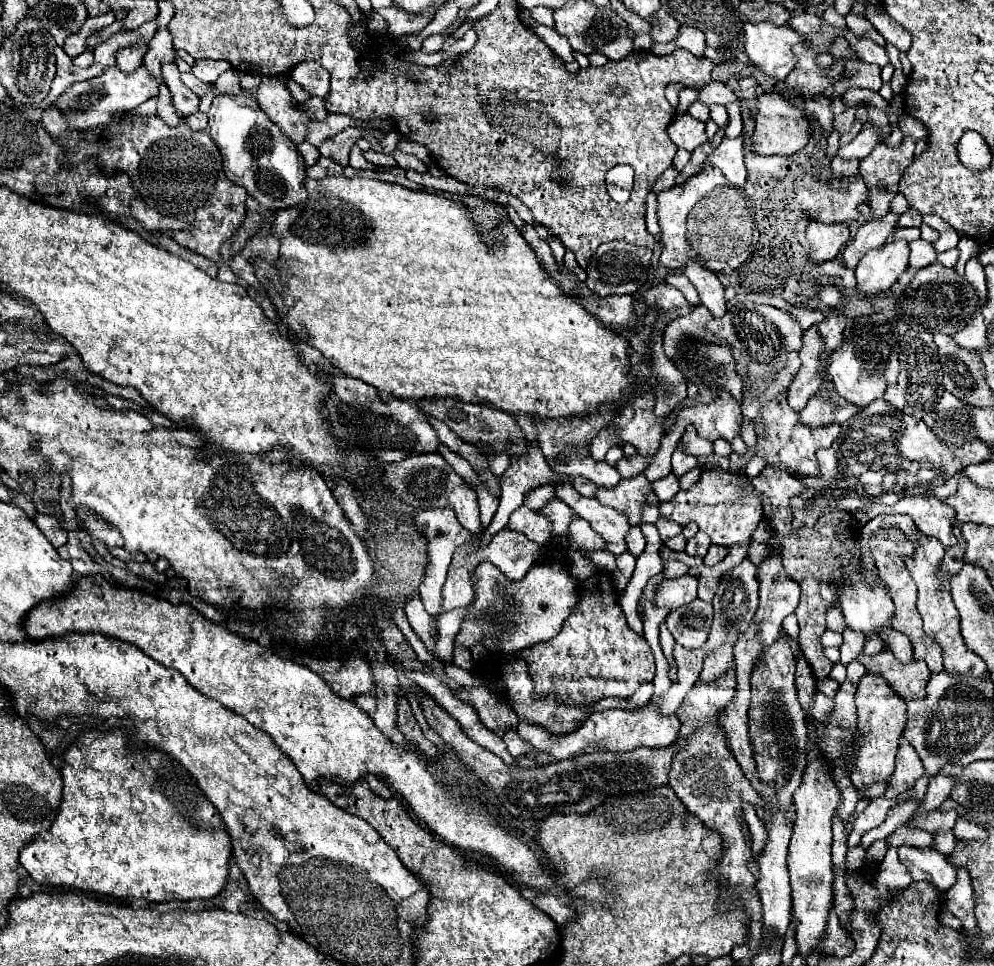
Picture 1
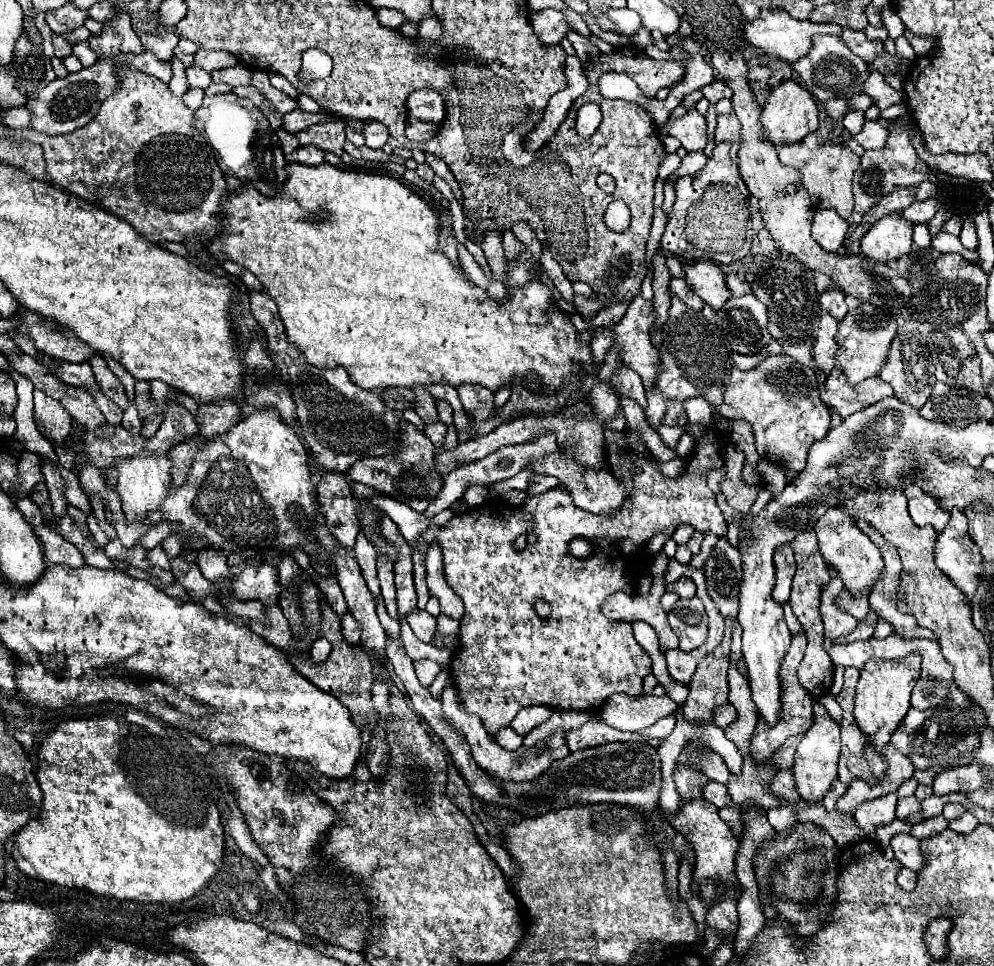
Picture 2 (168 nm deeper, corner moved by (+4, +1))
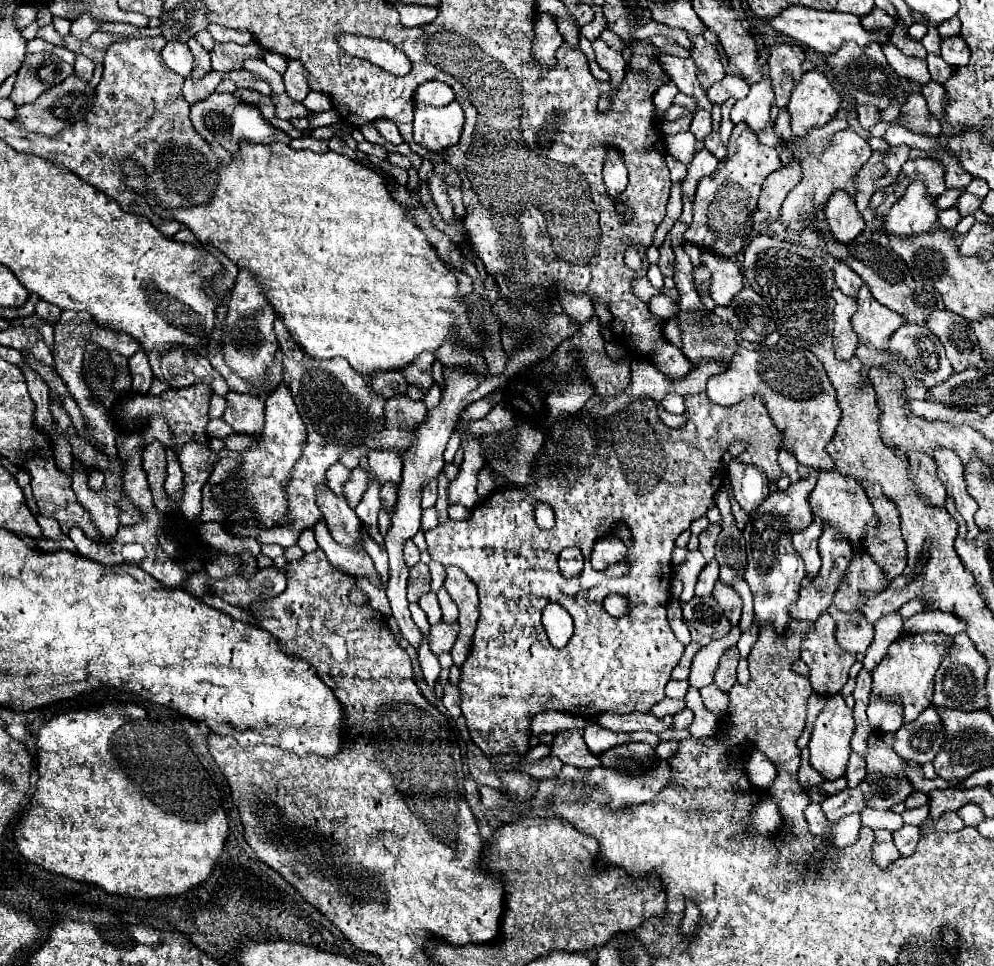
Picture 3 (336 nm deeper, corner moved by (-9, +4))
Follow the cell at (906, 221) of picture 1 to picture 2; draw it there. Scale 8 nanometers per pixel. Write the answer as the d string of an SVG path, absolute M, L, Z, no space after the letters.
M935 197L925 199L925 201L915 201L911 207L907 207L903 211L903 217L913 221L913 223L927 223L933 219L933 215L937 213L939 207L941 207L941 203Z

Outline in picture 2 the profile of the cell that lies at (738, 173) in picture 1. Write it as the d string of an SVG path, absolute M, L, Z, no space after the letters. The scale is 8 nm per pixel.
M729 113L729 115L719 115L717 117L717 131L715 131L715 141L721 143L721 141L729 141L731 145L737 147L741 139L741 125L735 117L735 113Z

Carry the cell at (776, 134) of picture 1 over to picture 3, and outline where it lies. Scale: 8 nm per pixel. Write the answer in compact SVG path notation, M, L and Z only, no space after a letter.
M806 72L794 86L792 98L786 106L790 114L792 134L806 136L812 128L822 126L822 110L824 110L824 124L828 124L838 108L840 108L840 96L830 86L826 76L820 72Z

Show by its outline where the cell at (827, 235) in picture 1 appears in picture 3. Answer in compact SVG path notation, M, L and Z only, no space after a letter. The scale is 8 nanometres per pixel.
M838 190L830 198L830 202L824 208L824 214L830 234L840 244L852 242L864 230L864 220L856 210L854 200L844 190Z

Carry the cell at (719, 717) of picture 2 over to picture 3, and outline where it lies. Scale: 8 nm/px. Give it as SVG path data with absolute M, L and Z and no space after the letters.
M714 684L706 686L700 690L702 694L702 700L704 700L704 706L712 712L718 718L723 718L728 713L729 697L726 692L720 692Z

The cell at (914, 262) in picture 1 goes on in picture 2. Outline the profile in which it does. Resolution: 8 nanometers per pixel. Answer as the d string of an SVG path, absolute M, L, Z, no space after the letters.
M939 231L939 233L933 237L931 247L933 247L937 253L947 253L947 251L957 251L957 253L961 253L961 255L965 253L965 247L961 245L959 237L949 235L949 233L945 233L945 231Z

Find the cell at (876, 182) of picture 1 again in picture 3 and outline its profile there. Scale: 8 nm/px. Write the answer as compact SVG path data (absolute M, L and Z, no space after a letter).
M894 146L886 152L872 152L870 160L856 174L856 206L866 210L872 194L896 182L902 164L910 160L910 146Z

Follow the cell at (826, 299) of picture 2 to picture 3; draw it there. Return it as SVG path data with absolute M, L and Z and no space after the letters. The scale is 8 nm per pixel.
M836 262L836 266L834 266L834 278L836 278L836 286L846 296L852 296L852 298L858 296L858 290L864 284L862 278L854 270L850 270L846 264L842 264L842 262Z

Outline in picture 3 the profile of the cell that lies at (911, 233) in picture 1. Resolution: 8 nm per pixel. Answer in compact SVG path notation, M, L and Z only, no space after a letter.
M948 208L948 210L938 212L938 224L942 230L954 230L958 222L960 222L960 214L956 208Z

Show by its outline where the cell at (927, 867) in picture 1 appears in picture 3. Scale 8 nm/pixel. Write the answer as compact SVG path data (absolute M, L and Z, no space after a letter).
M902 826L902 830L894 832L894 844L900 850L902 856L910 856L914 854L914 848L920 840L920 828L918 826Z

